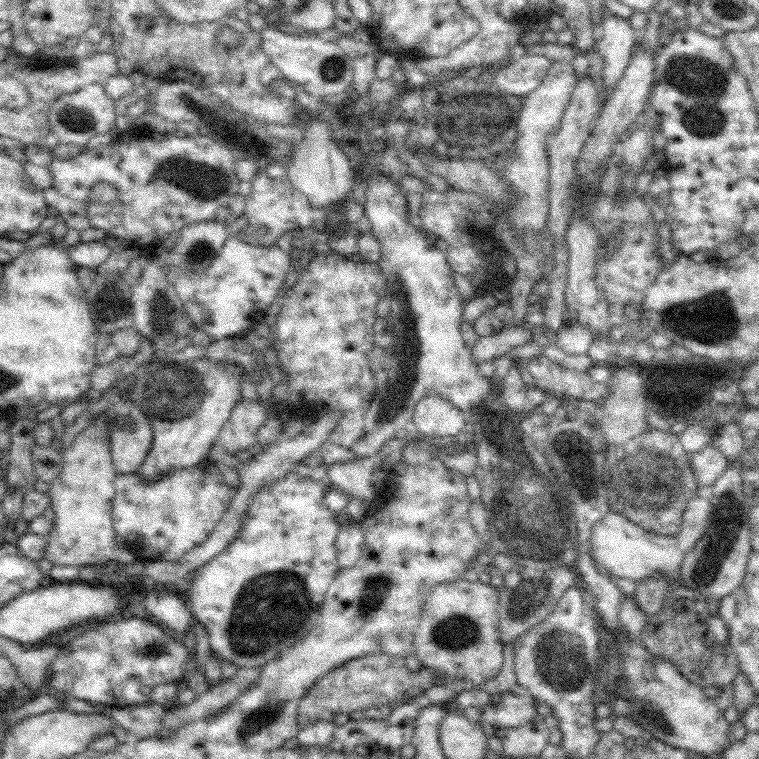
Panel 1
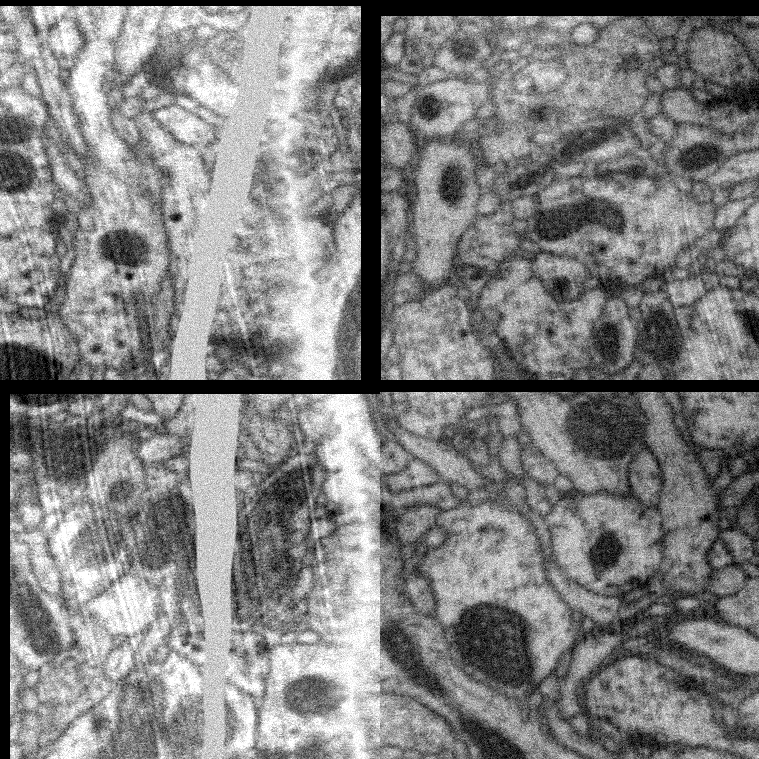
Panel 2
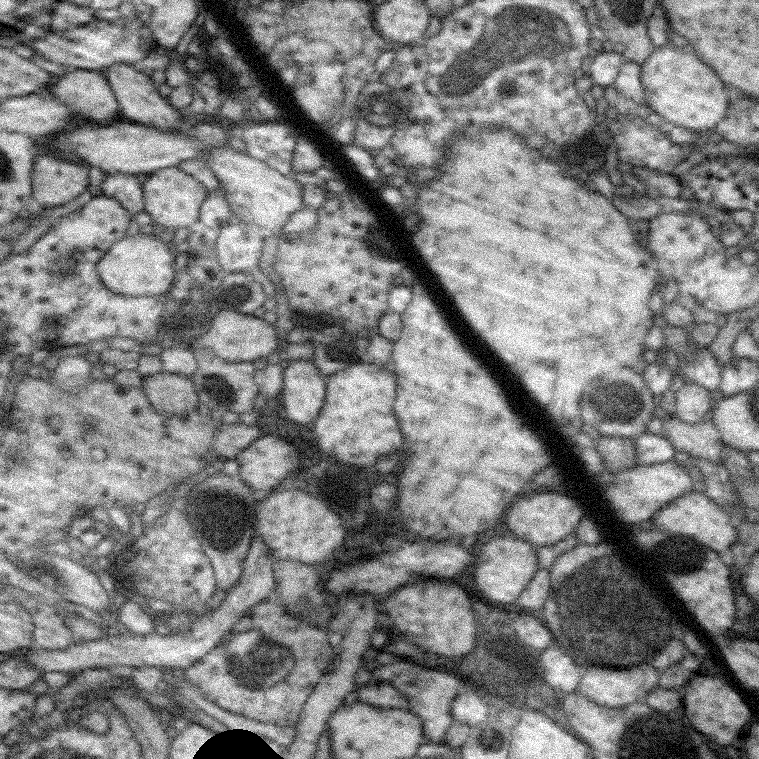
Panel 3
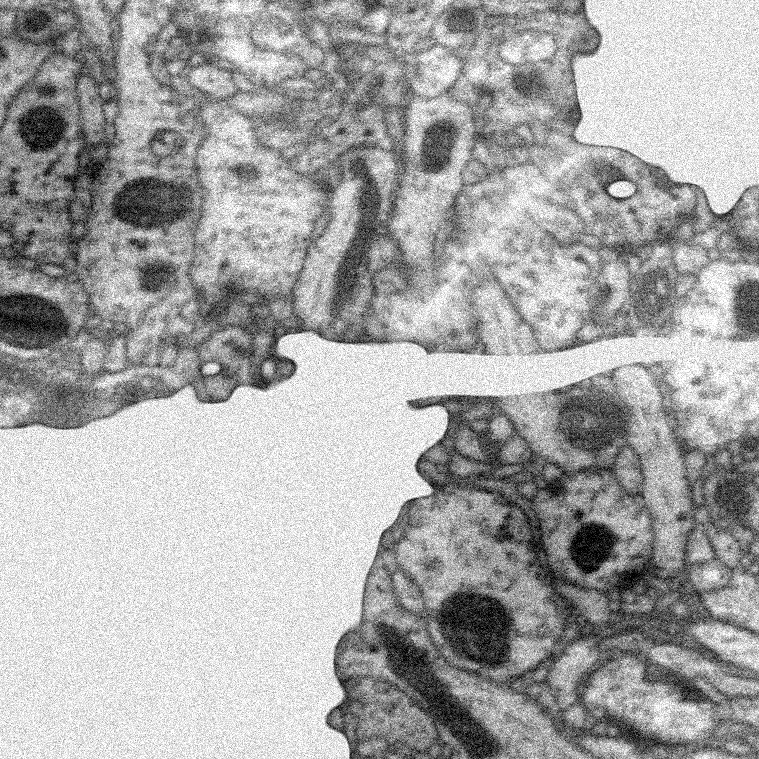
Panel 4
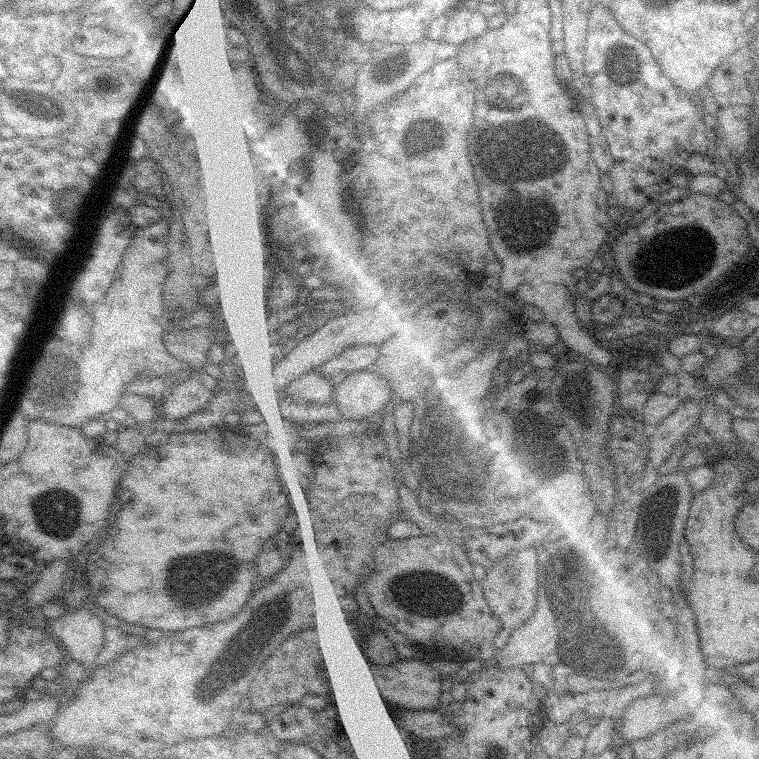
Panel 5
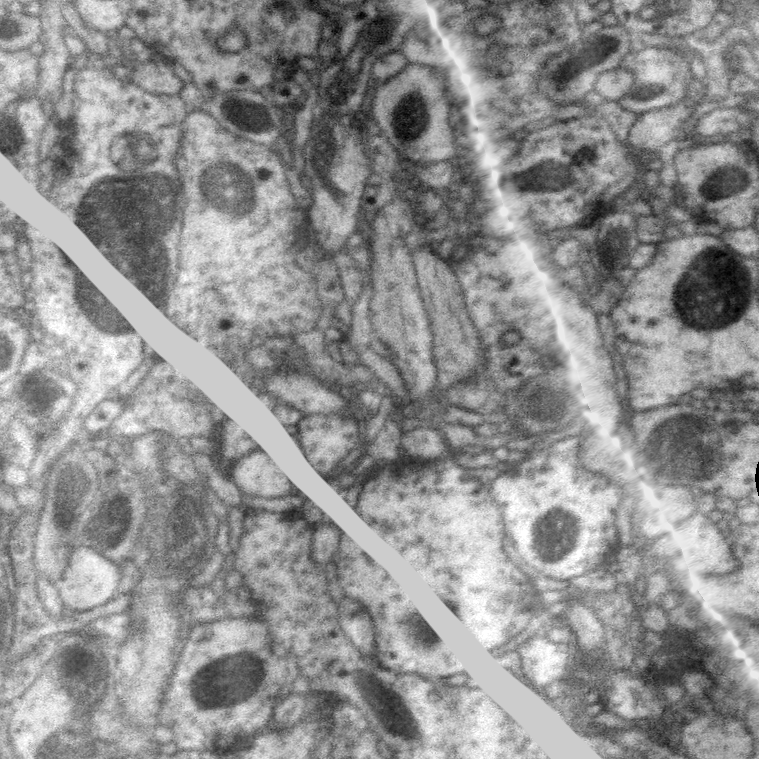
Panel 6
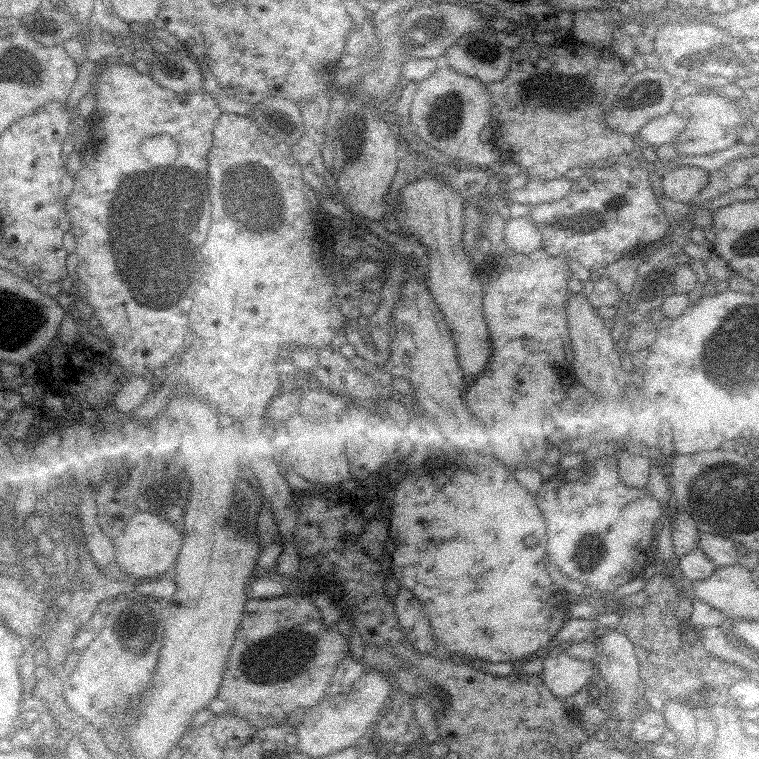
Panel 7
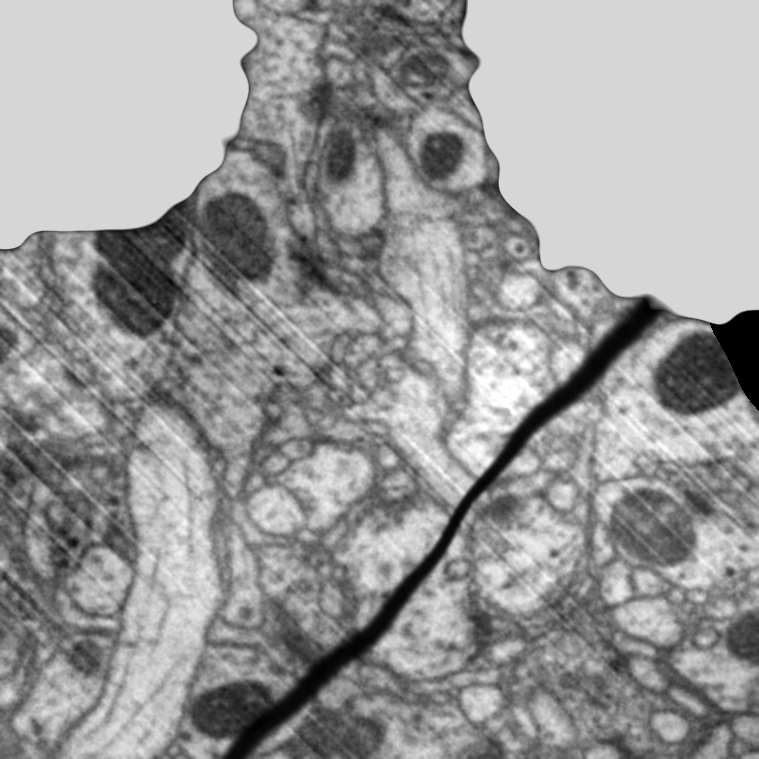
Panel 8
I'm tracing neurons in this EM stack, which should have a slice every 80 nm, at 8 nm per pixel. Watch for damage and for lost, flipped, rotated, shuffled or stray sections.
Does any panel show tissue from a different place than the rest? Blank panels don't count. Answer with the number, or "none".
3

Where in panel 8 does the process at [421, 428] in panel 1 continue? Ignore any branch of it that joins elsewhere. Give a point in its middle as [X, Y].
[273, 510]

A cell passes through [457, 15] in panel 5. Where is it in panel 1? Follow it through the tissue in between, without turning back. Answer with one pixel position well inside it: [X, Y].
[524, 75]

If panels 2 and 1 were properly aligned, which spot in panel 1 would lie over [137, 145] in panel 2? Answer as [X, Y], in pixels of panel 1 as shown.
[577, 94]

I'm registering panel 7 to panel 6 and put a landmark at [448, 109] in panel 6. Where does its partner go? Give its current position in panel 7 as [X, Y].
[481, 120]

